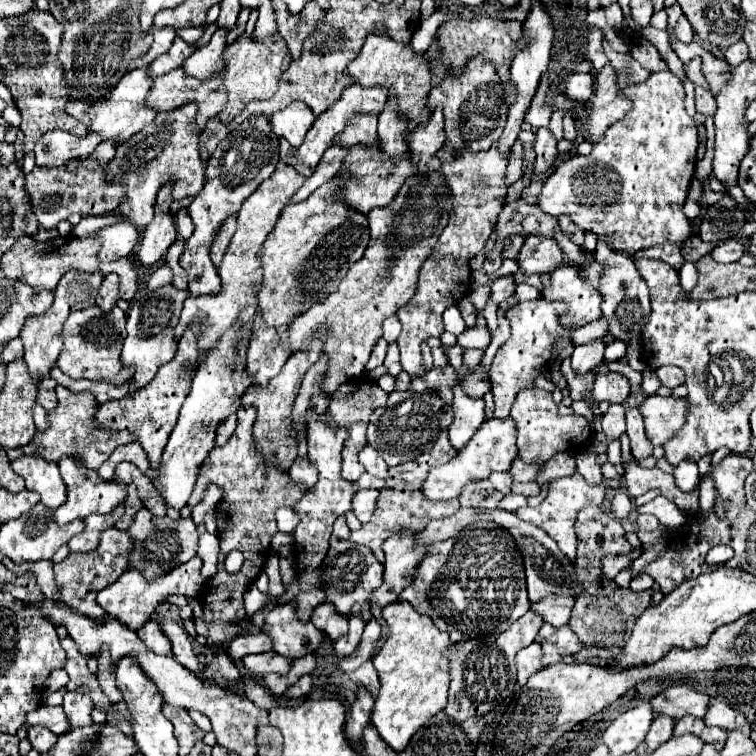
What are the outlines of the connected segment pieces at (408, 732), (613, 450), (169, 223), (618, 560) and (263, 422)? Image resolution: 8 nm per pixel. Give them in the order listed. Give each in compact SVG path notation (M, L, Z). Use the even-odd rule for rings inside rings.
M395 602L385 606L383 618L389 626L389 638L383 648L373 658L373 666L379 674L381 690L373 706L373 726L379 736L393 748L393 752L403 752L411 736L439 710L445 708L449 690L447 662L441 654L445 646L451 644L449 634L441 632L429 616L413 610L407 602Z
M613 440L613 442L607 444L607 458L609 458L611 464L623 464L623 460L621 460L621 444L619 444L619 440Z
M167 186L165 190L161 190L161 194L157 194L153 226L147 226L147 230L141 238L143 244L137 252L137 260L145 268L155 268L167 254L169 246L177 240L177 230L173 226L173 216L169 212L171 202L173 202L171 186Z
M641 546L631 548L627 554L621 554L621 556L611 556L611 554L603 556L603 558L601 558L603 574L605 574L609 580L613 580L621 570L629 568L629 566L633 564L633 560L635 560L639 554L641 554Z
M313 342L313 346L301 354L293 354L287 364L281 368L281 372L269 380L269 384L265 388L249 388L243 398L241 404L243 406L255 406L257 408L257 420L253 426L253 436L257 438L257 446L261 456L267 460L267 464L275 464L279 470L287 472L289 466L295 462L297 458L297 444L295 444L295 432L291 428L291 408L295 402L295 396L299 392L301 380L307 372L309 366L313 366L317 362L321 354L321 346L317 346L317 342Z

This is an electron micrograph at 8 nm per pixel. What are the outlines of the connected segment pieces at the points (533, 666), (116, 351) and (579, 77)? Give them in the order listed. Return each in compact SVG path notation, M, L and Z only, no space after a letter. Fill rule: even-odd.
M533 642L531 646L519 650L515 662L517 662L517 684L525 686L527 678L543 668L541 666L541 646Z
M97 306L75 310L69 314L61 330L63 350L57 358L57 366L73 380L105 380L107 384L121 386L133 378L133 370L123 366L119 358L125 334L125 312L117 306L111 312L103 312Z
M571 74L565 80L565 96L569 100L587 102L593 94L593 76L591 74Z

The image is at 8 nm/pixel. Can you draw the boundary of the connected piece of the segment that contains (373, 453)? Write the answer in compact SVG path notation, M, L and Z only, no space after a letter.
M367 444L361 452L359 452L359 462L365 466L365 470L373 476L379 476L379 478L387 478L387 464L385 460L381 458L381 454L371 446Z

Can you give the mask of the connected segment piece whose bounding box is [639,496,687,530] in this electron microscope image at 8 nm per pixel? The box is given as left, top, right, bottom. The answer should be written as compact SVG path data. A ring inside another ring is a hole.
M657 496L655 500L647 502L645 506L639 508L639 512L647 512L647 514L653 514L659 518L661 524L665 524L669 530L677 530L679 526L683 526L687 522L687 516L667 498L663 496Z

